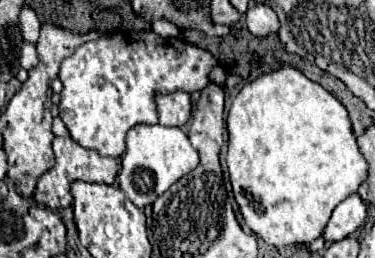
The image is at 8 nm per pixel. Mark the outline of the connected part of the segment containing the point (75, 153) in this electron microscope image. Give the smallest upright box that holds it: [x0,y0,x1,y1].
[34,136,118,210]

